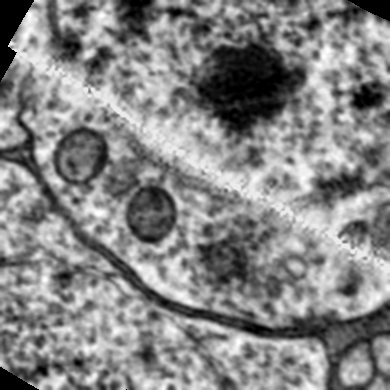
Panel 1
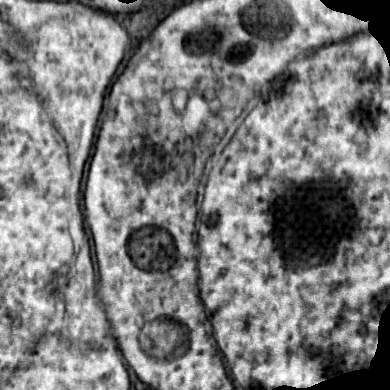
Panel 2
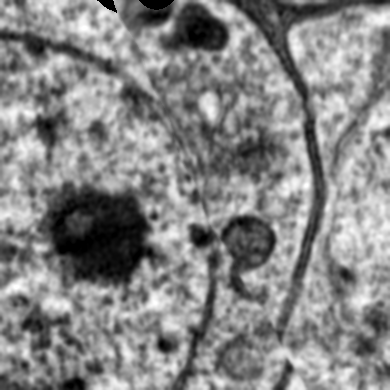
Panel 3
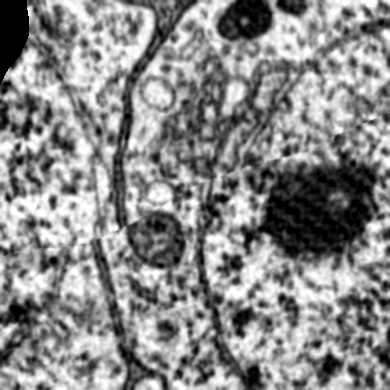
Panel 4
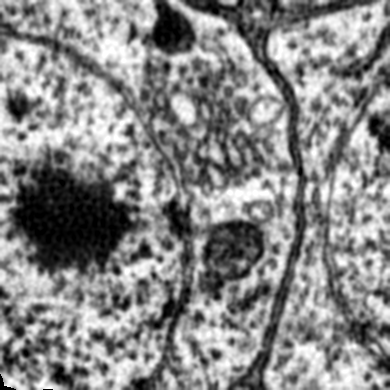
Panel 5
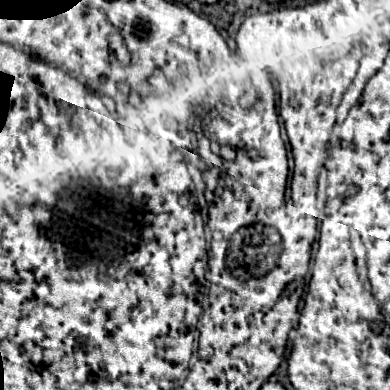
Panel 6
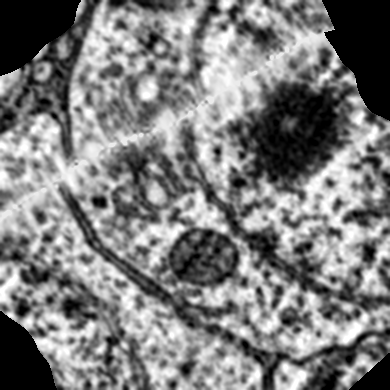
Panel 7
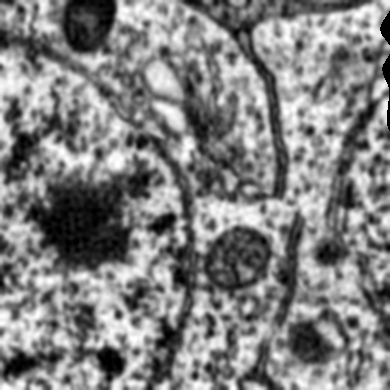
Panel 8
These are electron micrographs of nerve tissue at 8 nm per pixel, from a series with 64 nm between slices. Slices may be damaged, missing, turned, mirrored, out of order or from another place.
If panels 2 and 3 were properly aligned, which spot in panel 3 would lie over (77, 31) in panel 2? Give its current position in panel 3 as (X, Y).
(332, 29)

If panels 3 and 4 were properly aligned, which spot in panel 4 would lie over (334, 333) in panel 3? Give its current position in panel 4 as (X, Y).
(62, 322)

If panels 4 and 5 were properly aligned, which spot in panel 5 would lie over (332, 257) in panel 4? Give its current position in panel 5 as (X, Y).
(58, 266)

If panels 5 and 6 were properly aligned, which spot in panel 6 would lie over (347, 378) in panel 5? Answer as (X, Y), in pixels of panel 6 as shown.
(376, 374)

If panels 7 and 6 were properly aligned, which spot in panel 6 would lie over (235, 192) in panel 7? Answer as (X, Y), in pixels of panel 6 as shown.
(183, 228)

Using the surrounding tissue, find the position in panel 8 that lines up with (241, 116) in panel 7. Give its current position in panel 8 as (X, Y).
(117, 177)

